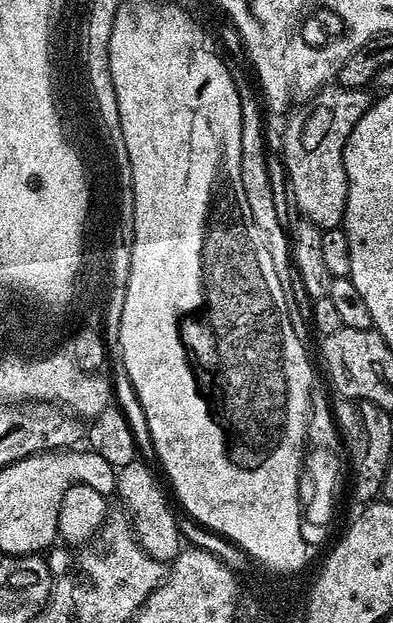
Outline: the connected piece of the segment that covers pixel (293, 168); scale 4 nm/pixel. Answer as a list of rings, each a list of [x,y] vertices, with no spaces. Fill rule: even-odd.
[[[329,85],[316,92],[308,112],[293,110],[287,116],[284,167],[288,170],[292,199],[301,211],[300,215],[315,227],[339,228],[344,222],[348,196],[348,181],[344,178],[344,149],[354,125],[358,125],[369,109],[368,93],[364,89]]]

